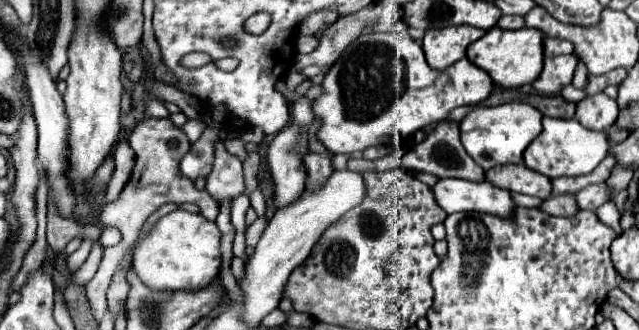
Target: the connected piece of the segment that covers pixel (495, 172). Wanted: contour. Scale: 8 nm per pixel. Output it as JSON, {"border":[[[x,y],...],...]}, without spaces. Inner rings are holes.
{"border":[[[523,163],[493,167],[485,173],[485,181],[513,193],[533,195],[541,199],[547,199],[551,191],[551,179],[543,177],[541,173],[535,173],[533,169],[527,169],[527,165]]]}

